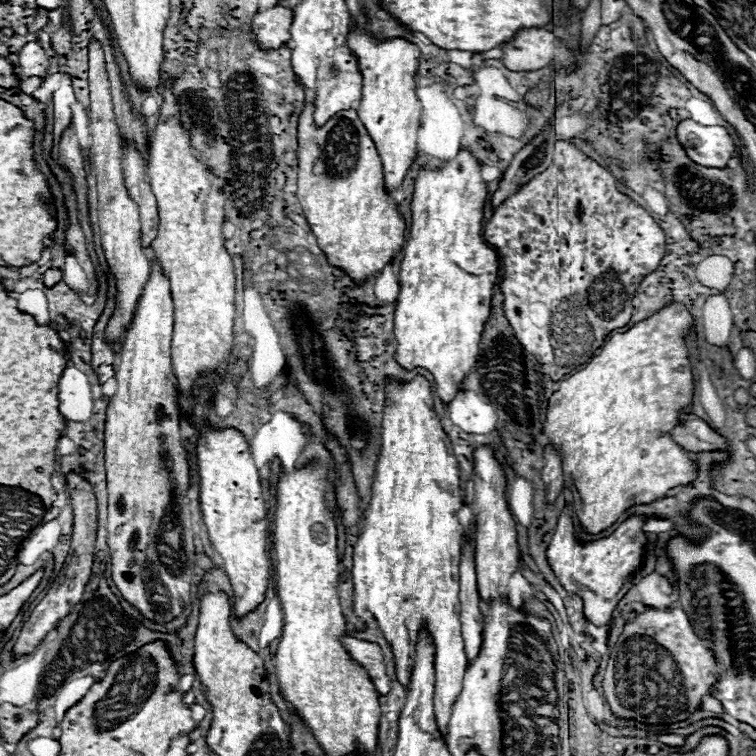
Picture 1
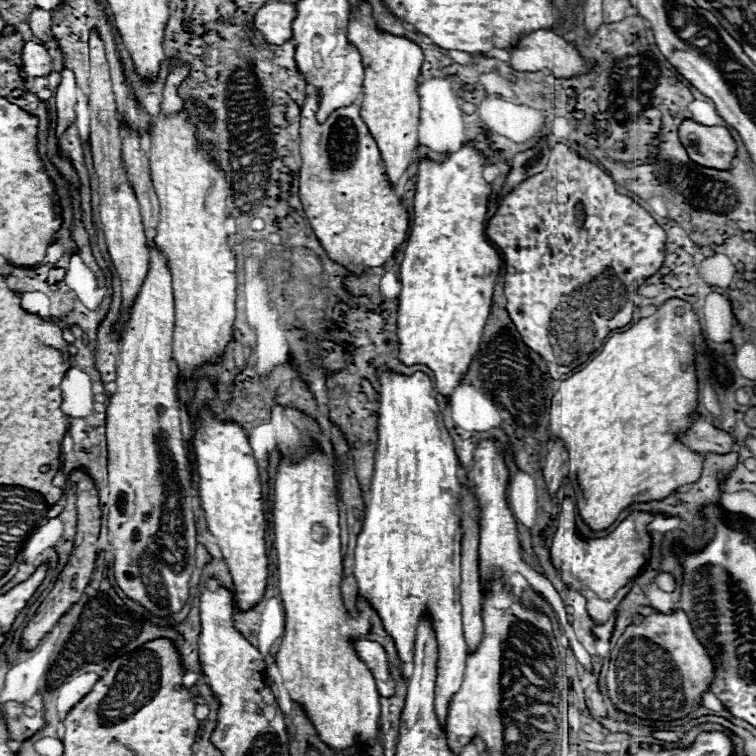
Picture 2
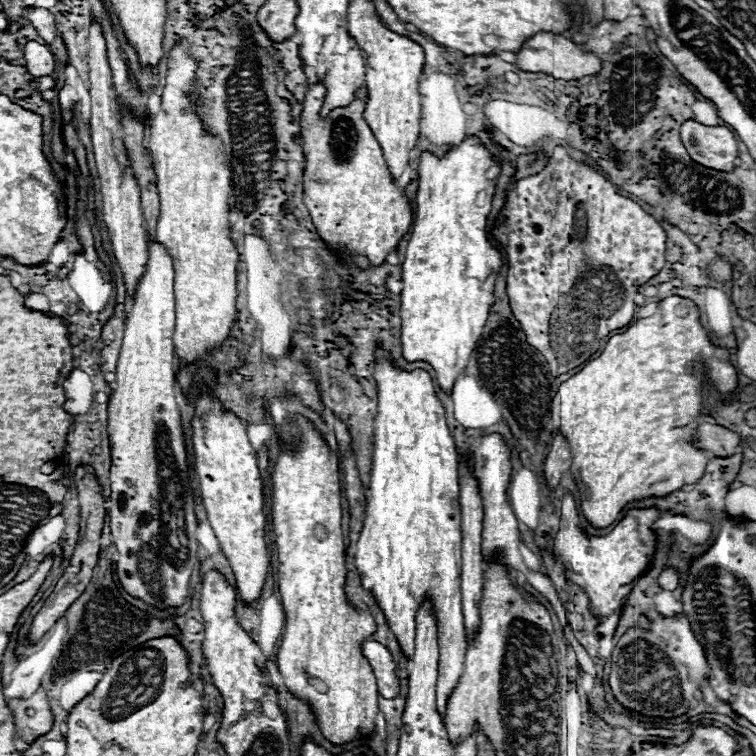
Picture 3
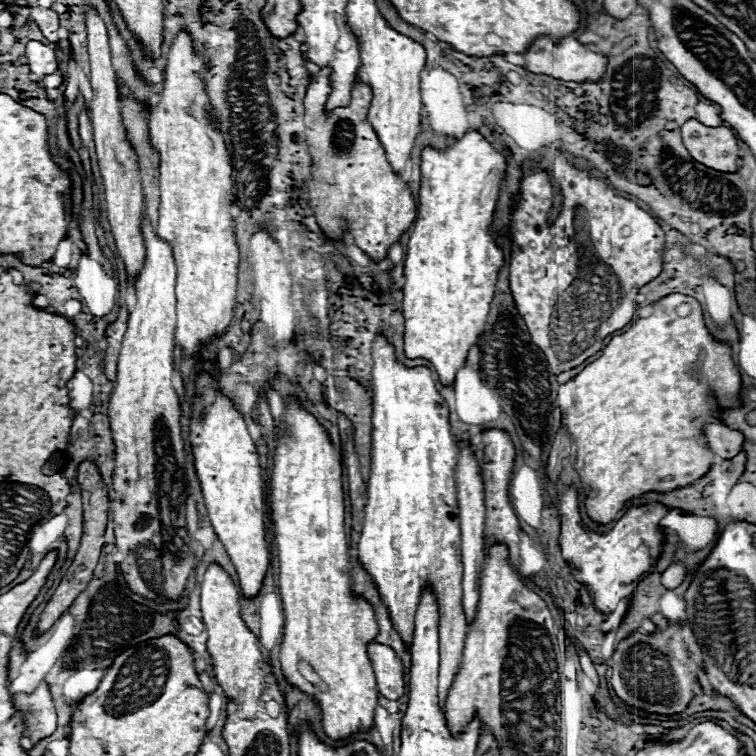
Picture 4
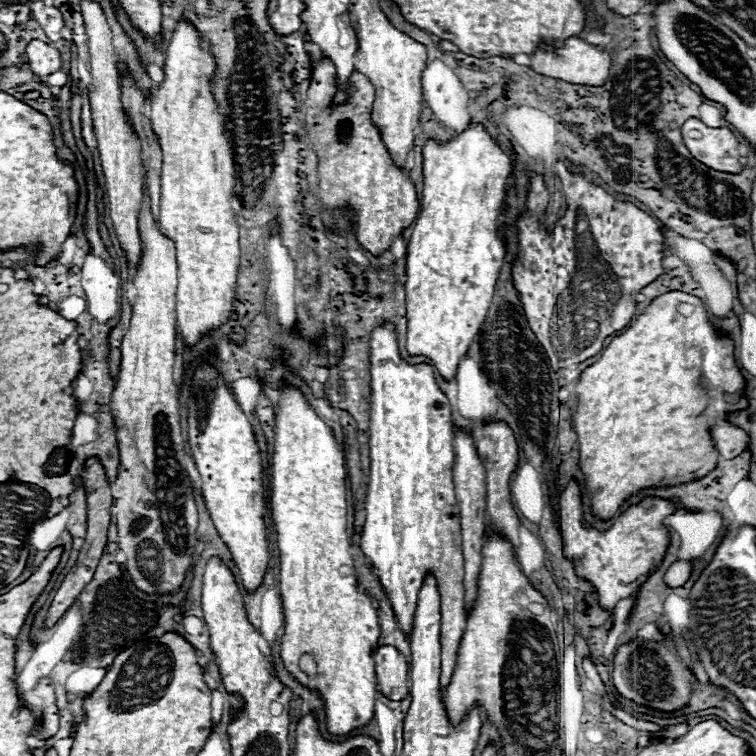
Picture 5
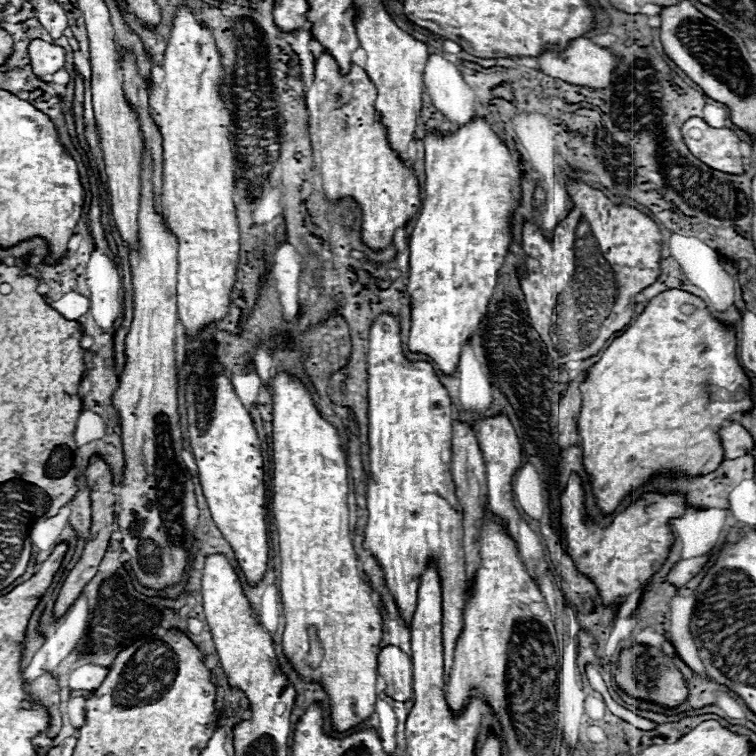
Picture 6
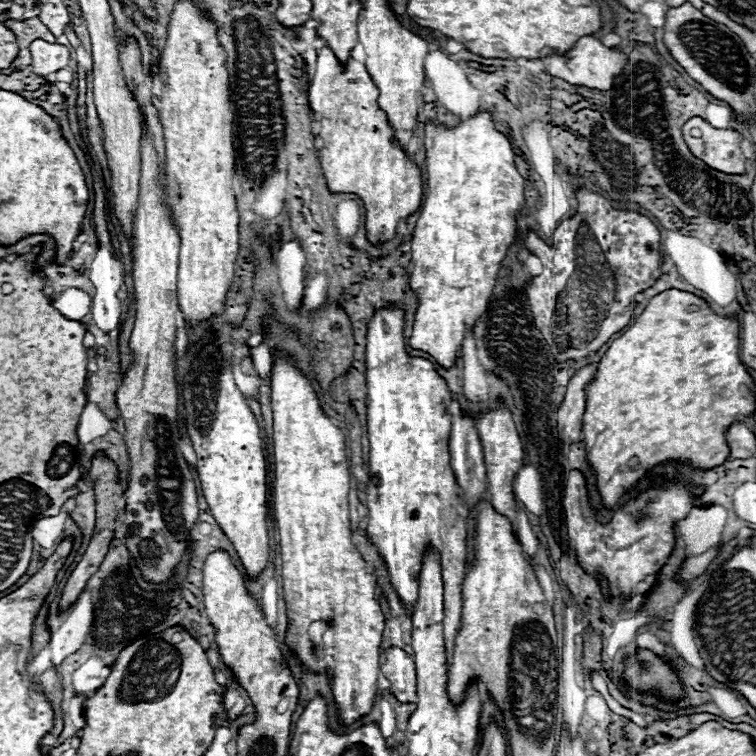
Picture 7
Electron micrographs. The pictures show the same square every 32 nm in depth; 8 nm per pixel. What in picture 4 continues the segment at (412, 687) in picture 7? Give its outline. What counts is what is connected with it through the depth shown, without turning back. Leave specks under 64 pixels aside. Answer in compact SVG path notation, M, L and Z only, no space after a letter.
M370 642L366 646L366 654L372 662L378 692L388 700L398 700L404 694L404 674L402 674L402 660L396 658L390 646Z

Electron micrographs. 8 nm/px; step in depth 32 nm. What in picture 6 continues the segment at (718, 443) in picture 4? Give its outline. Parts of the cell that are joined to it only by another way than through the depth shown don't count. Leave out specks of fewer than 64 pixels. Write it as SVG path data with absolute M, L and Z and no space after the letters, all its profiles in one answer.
M724 422L718 430L718 436L724 450L724 460L732 460L742 454L752 454L754 450L754 440L750 432L736 422Z

